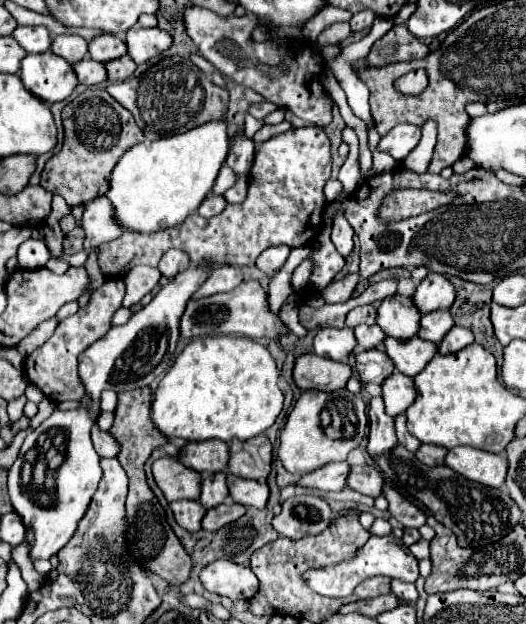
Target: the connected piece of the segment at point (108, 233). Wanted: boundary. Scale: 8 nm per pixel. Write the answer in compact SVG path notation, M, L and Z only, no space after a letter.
M105 195L104 198L84 204L84 214L82 214L80 226L84 228L84 248L82 248L82 252L68 256L68 264L72 264L72 266L84 266L90 252L98 250L104 242L114 240L124 232L124 228L116 224L112 204L108 202Z

